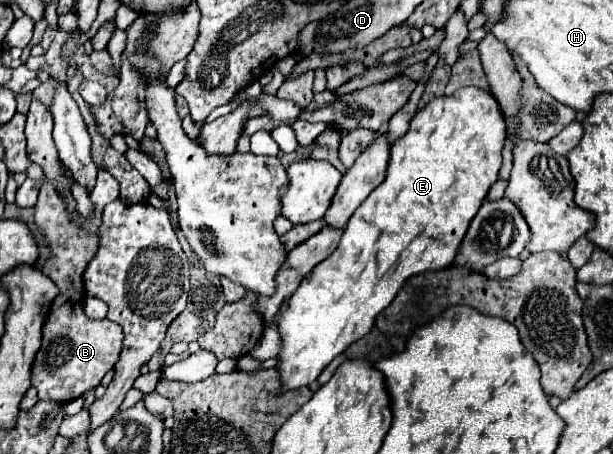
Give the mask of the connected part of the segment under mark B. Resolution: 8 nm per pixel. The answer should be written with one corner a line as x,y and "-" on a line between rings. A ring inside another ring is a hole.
28,165
28,177
42,183
38,203
34,207
36,225
46,235
46,241
52,249
52,257
42,267
42,273
48,275
60,289
60,295
52,301
48,321
42,329
42,347
36,355
32,367
32,385
38,389
40,401
72,401
82,397
88,389
100,385
102,377
114,369
118,355
122,351
124,333
120,325
112,321
92,321
82,311
82,301
86,297
82,275
98,251
98,227
102,223
102,209
106,203
119,197
118,181
108,171
98,171
98,181
94,191
90,193
94,205
94,219
88,221
86,217
78,215
80,219
72,221
66,213
66,205
54,187
46,181
42,169
38,165

